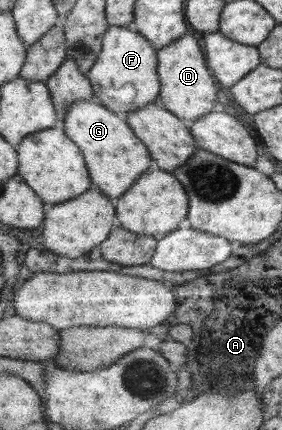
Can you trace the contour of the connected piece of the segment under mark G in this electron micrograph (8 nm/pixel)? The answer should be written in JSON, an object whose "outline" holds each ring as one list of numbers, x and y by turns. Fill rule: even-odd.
{"outline":[[97,99,75,102,63,127,67,135,82,147,95,185,113,198,127,194,151,167,153,155,150,148,137,135,126,116,114,112]]}

